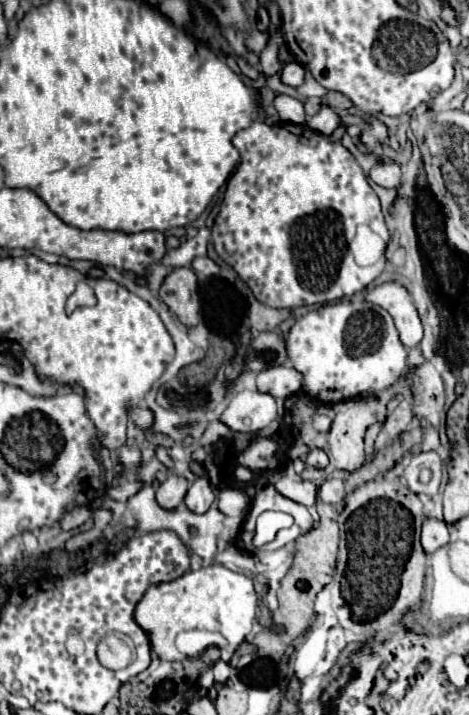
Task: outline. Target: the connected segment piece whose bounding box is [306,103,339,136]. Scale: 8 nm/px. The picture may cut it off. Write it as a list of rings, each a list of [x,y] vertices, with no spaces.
[[[322,104],[320,111],[306,125],[311,129],[330,136],[337,127],[339,127],[339,117],[335,115],[335,111],[327,104]]]

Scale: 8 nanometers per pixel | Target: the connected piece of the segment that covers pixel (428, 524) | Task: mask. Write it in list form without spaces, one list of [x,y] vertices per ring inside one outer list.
[[[425,517],[425,521],[423,521],[423,535],[421,535],[423,549],[427,553],[433,553],[441,545],[445,545],[447,539],[449,539],[449,525],[443,519]]]

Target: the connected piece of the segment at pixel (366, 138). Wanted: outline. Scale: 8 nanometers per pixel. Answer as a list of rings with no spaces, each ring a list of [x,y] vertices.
[[[369,117],[367,121],[371,127],[363,129],[363,137],[361,137],[359,145],[363,145],[363,151],[371,153],[371,151],[375,151],[375,147],[379,147],[379,143],[387,141],[387,127],[381,121],[377,121],[375,117]]]

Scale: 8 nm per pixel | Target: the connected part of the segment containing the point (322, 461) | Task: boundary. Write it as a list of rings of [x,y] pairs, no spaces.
[[[311,449],[305,457],[305,465],[311,465],[311,467],[319,467],[319,469],[325,469],[325,465],[329,463],[325,451],[321,449]]]

